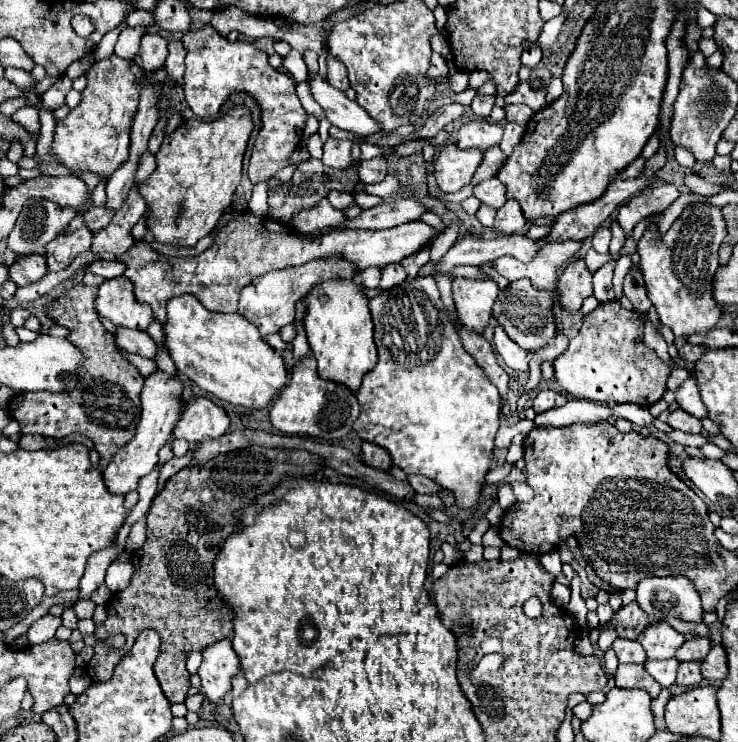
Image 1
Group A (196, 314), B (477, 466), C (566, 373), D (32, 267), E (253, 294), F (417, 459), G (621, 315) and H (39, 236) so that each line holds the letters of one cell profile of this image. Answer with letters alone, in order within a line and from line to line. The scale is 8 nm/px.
A
B F
C G
D
E
H

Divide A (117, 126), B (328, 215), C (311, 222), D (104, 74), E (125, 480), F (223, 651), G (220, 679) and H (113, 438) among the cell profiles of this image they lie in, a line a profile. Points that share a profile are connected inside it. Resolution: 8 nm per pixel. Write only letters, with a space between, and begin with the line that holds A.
A D
B C
E
F G
H

